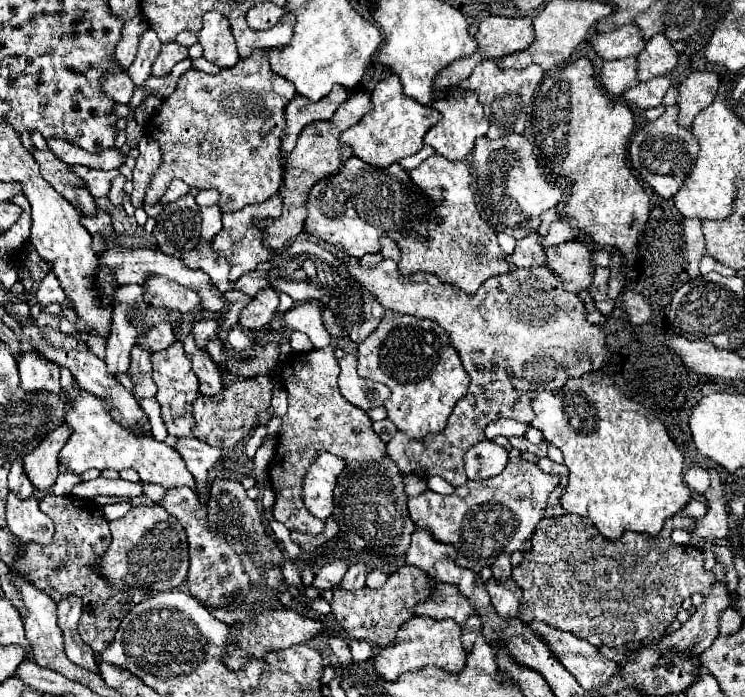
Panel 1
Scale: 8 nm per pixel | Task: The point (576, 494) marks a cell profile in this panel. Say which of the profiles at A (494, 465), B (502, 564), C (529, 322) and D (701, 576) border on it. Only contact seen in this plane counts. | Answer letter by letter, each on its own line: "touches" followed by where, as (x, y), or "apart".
A: apart
B: apart
C: touches (557, 389)
D: touches (625, 531)

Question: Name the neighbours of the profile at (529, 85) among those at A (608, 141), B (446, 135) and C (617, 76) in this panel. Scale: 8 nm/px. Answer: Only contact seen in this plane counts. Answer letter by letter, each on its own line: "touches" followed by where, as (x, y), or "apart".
A: touches (535, 95)
B: touches (482, 107)
C: apart

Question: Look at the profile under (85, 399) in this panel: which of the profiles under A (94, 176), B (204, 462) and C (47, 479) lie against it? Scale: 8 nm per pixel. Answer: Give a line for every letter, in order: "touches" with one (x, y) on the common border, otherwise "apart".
A: apart
B: touches (186, 466)
C: touches (64, 444)

